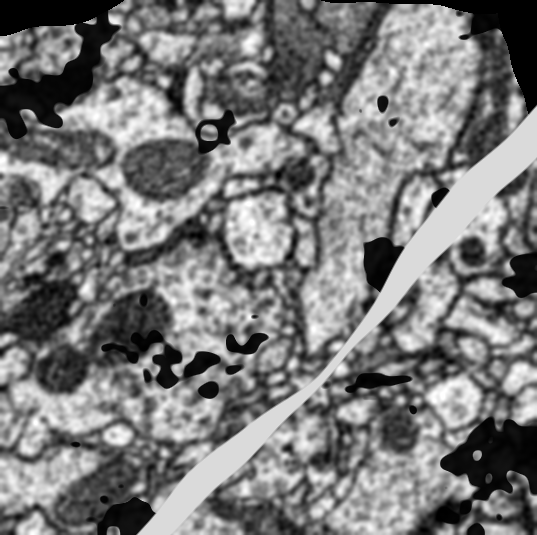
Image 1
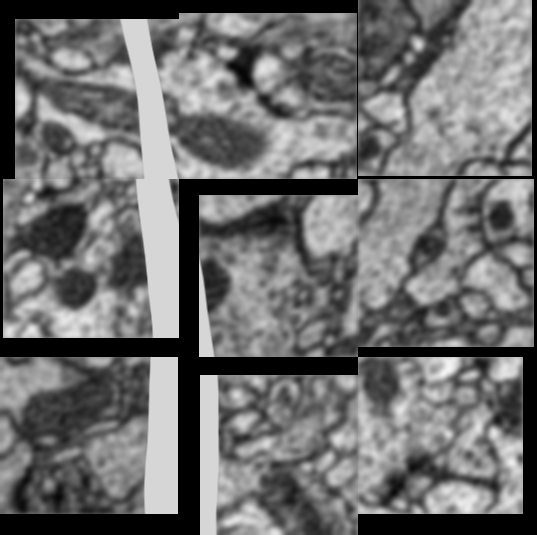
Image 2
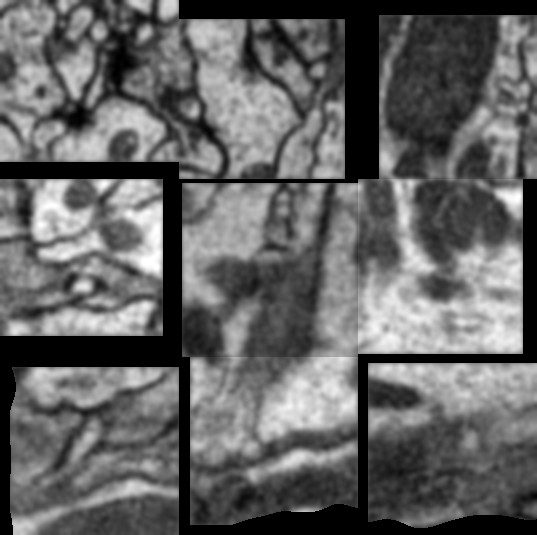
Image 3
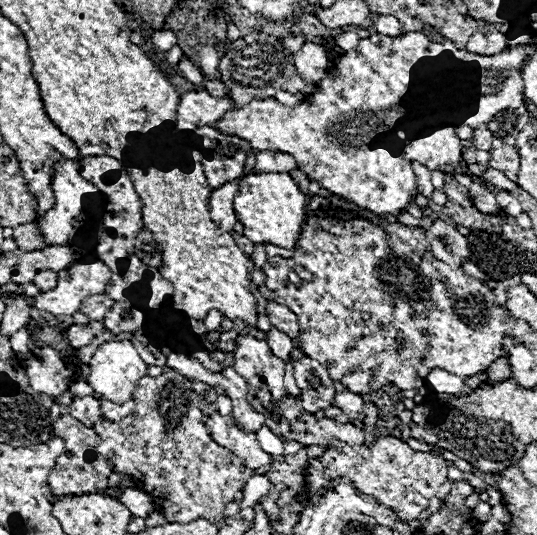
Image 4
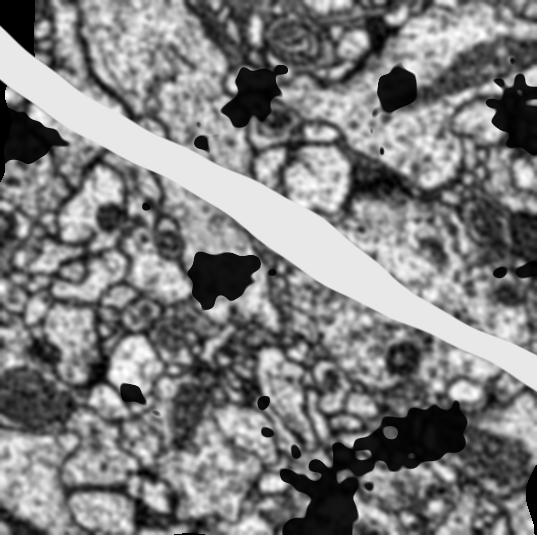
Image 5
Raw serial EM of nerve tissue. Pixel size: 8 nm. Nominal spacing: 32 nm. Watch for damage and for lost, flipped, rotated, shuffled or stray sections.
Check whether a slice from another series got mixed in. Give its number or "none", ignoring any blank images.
3

